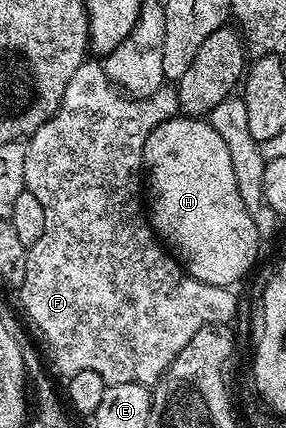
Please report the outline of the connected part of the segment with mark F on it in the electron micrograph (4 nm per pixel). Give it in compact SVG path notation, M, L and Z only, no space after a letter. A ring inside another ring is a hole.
M87 60L76 68L72 80L68 80L68 88L64 88L64 96L58 105L58 111L40 127L35 134L31 134L26 142L24 156L25 189L40 200L44 207L44 236L36 240L26 251L27 271L24 282L20 287L22 306L30 317L30 322L42 333L44 341L50 345L50 354L54 357L54 366L63 374L63 379L69 380L76 376L76 372L100 372L100 376L108 384L132 384L139 382L145 386L157 383L166 373L167 368L176 360L180 348L200 332L208 324L230 324L238 314L238 298L229 286L204 284L196 280L191 274L182 269L182 263L170 253L169 249L160 241L154 228L150 224L147 211L144 209L144 163L142 153L148 136L162 122L175 117L179 113L178 92L173 85L163 84L154 94L146 98L132 98L129 94L118 89L104 72L102 62Z

